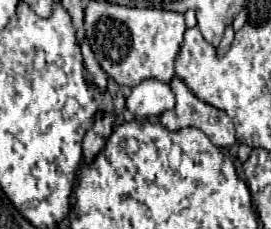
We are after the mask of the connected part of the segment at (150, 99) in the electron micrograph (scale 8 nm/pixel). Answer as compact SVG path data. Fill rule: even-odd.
M146 79L132 89L130 97L126 99L126 107L136 117L162 115L164 111L170 111L174 107L174 93L164 81Z

